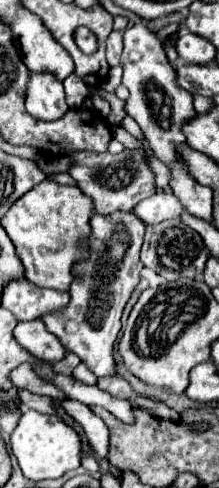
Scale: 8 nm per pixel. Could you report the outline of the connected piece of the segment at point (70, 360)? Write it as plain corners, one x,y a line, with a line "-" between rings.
66,353
66,357
60,361
60,363
52,363
54,371
58,373
64,373
64,375
72,375
72,369
80,363
80,357
72,355
72,353

